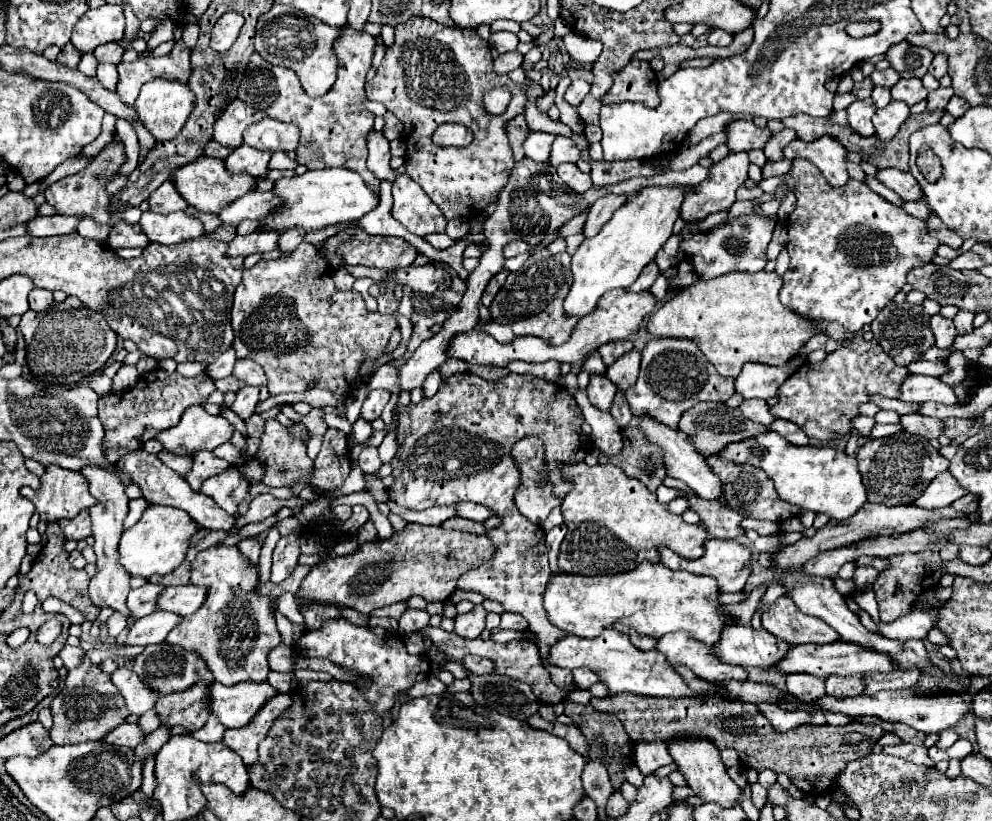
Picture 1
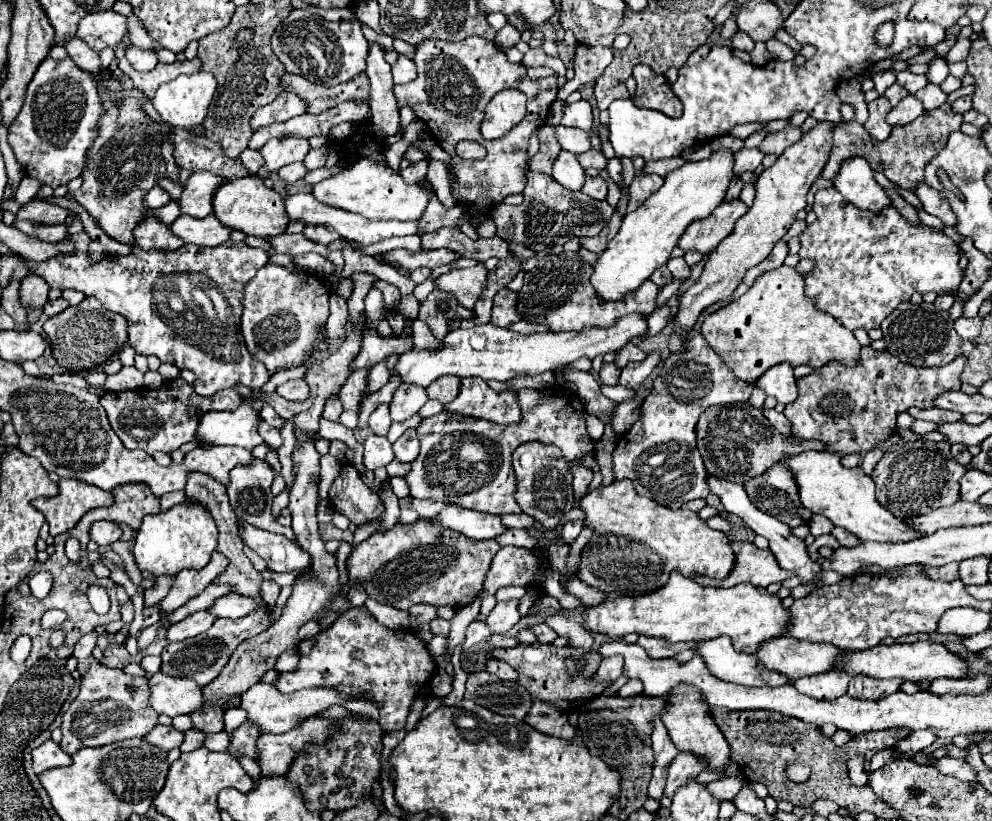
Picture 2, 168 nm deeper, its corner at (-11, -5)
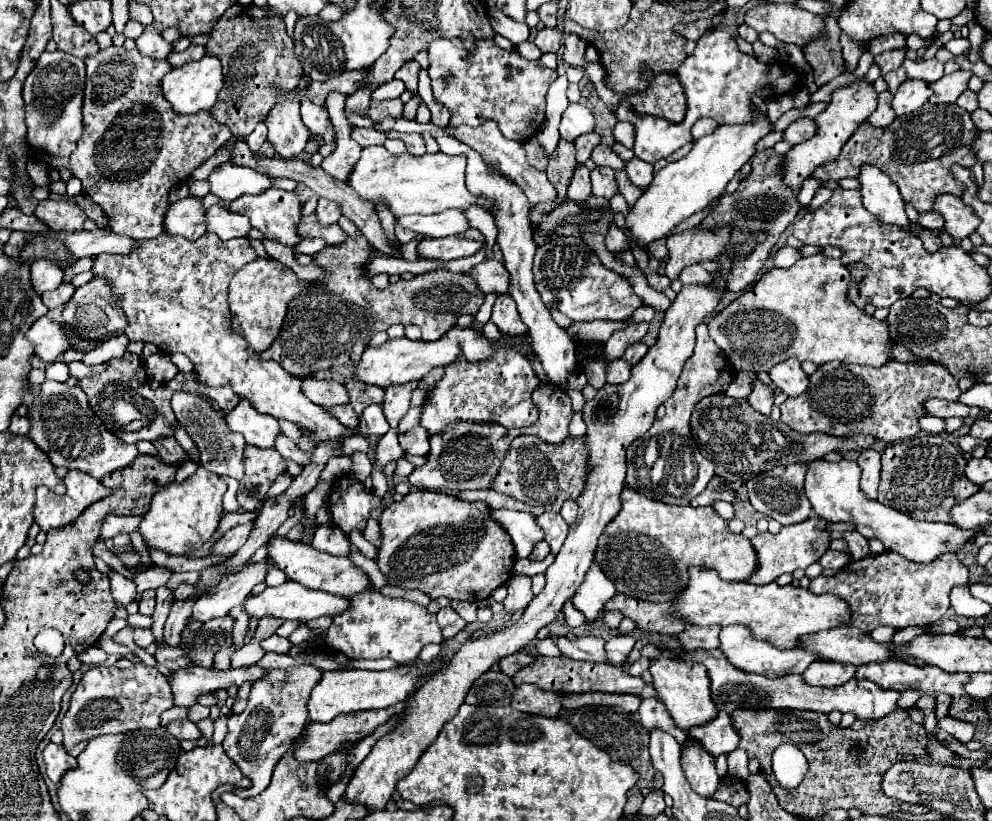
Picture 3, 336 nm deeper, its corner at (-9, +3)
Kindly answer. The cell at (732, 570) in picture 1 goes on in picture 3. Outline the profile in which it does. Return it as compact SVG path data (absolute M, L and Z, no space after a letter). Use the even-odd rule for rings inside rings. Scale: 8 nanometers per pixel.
M812 516L800 524L792 524L792 526L782 526L782 530L778 534L762 534L758 532L754 526L746 526L744 528L744 536L750 538L750 542L754 544L756 548L756 554L760 558L760 566L758 570L754 572L754 576L748 580L752 584L768 584L768 582L774 582L780 574L784 572L794 572L796 568L808 568L810 564L818 562L820 556L828 550L830 546L830 532L826 530L828 522L826 520L820 520L818 516Z

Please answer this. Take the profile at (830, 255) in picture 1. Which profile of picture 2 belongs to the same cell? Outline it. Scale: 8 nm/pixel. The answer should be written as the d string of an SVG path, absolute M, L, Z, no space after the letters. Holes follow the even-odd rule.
M824 188L816 192L812 204L816 212L816 222L806 226L800 234L800 258L814 260L814 268L806 274L804 292L816 302L816 308L834 316L840 324L850 330L872 330L880 328L882 320L892 314L900 302L908 302L914 292L950 292L958 290L964 270L958 266L958 246L944 232L924 226L910 224L894 206L888 206L882 212L866 212L848 202L842 202L842 196L834 188Z

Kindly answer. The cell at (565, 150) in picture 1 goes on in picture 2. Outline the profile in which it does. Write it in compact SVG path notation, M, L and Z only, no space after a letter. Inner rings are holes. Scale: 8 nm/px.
M590 150L590 152L582 154L582 156L578 156L578 162L582 164L582 168L584 168L584 170L586 170L586 168L602 170L602 168L606 166L606 158L604 158L604 154L602 154L602 152L598 152L598 150Z

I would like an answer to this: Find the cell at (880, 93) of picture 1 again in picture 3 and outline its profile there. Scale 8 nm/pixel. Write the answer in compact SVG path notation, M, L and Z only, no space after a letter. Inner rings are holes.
M904 68L892 70L892 72L888 72L888 74L884 76L884 80L888 82L888 86L890 86L890 92L892 92L892 94L896 94L898 86L900 86L900 84L906 80L906 72L904 72Z

